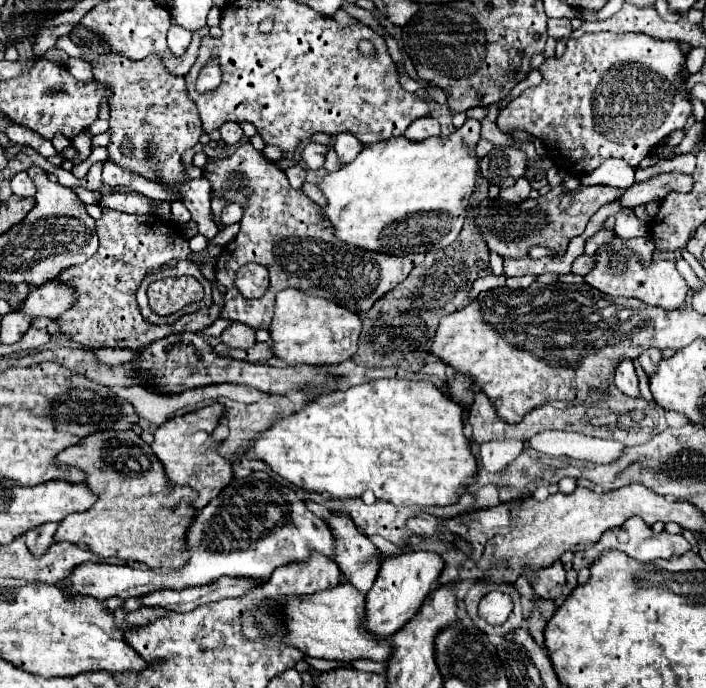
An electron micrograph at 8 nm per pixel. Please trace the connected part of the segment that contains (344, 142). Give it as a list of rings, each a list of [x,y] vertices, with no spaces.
[[[339,133],[335,137],[335,145],[333,145],[333,149],[337,151],[341,163],[353,161],[353,157],[357,157],[357,153],[361,153],[363,147],[365,145],[353,133]]]

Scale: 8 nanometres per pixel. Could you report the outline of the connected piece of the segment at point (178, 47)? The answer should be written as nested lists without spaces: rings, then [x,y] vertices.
[[[171,25],[167,41],[169,41],[169,51],[175,57],[181,57],[187,51],[189,43],[191,43],[191,35],[189,35],[189,31],[185,31],[185,29],[177,27],[177,25]]]

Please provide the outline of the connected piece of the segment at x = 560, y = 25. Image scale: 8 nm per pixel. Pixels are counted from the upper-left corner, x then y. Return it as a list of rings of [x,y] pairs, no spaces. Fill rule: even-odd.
[[[549,19],[547,21],[547,33],[555,39],[569,39],[571,37],[571,21],[569,19]]]

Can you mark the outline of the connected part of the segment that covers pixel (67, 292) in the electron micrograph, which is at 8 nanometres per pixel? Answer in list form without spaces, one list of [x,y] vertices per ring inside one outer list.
[[[51,281],[41,289],[31,289],[25,305],[17,311],[33,317],[57,317],[71,309],[73,303],[77,303],[77,291],[63,281]]]

